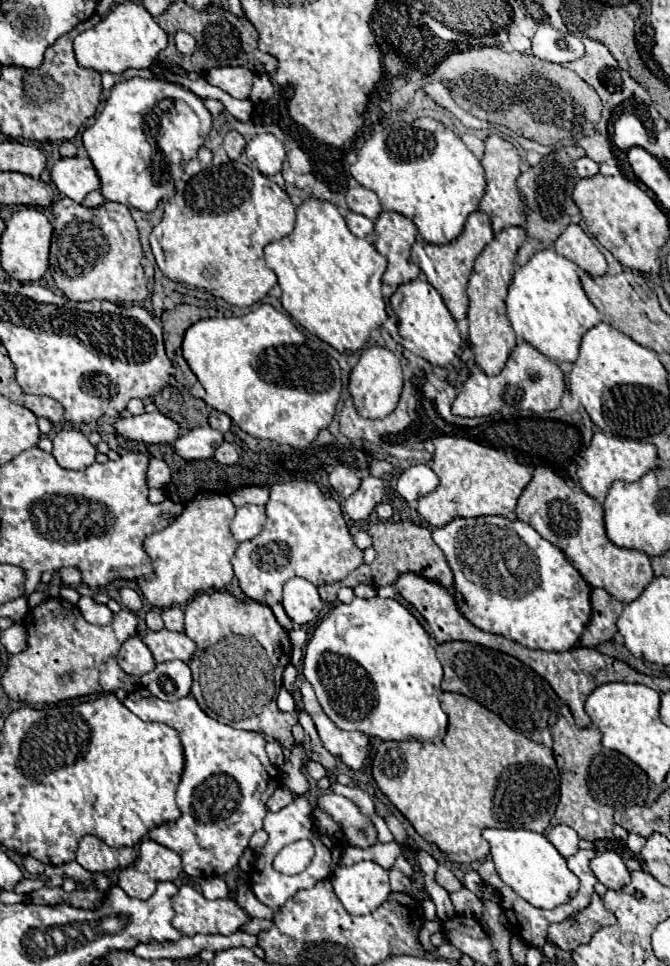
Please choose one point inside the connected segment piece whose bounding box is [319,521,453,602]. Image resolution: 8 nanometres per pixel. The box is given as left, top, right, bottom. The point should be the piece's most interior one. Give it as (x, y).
(403, 547)

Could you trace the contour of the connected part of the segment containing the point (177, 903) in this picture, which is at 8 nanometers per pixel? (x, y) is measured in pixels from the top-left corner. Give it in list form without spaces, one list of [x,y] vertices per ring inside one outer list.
[[[191,886],[179,888],[179,892],[173,896],[173,910],[175,910],[173,926],[177,930],[181,930],[185,936],[195,936],[195,934],[225,934],[225,936],[229,936],[229,934],[235,934],[237,930],[241,930],[251,920],[251,916],[233,898],[207,900],[201,892],[197,892]]]

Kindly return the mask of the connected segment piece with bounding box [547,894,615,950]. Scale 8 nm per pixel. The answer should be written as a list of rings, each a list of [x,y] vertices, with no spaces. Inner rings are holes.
[[[595,894],[587,908],[569,916],[561,924],[551,924],[547,928],[547,938],[561,950],[575,950],[577,946],[587,944],[599,928],[609,924],[615,924],[615,914],[609,912],[599,894]]]

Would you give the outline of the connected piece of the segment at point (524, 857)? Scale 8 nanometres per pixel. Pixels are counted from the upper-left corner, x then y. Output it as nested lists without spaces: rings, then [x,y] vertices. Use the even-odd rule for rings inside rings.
[[[485,828],[483,838],[491,846],[491,856],[501,880],[535,908],[555,908],[577,894],[579,878],[567,868],[567,860],[543,834],[515,828]]]

